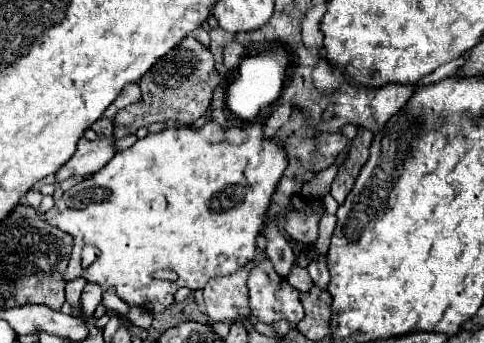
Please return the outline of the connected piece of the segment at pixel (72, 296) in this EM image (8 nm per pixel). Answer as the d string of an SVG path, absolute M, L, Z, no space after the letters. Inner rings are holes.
M77 278L65 286L65 297L66 301L71 305L71 307L75 310L72 310L71 315L76 317L78 313L78 305L81 297L81 293L83 291L83 287L85 287L87 281L83 278Z

